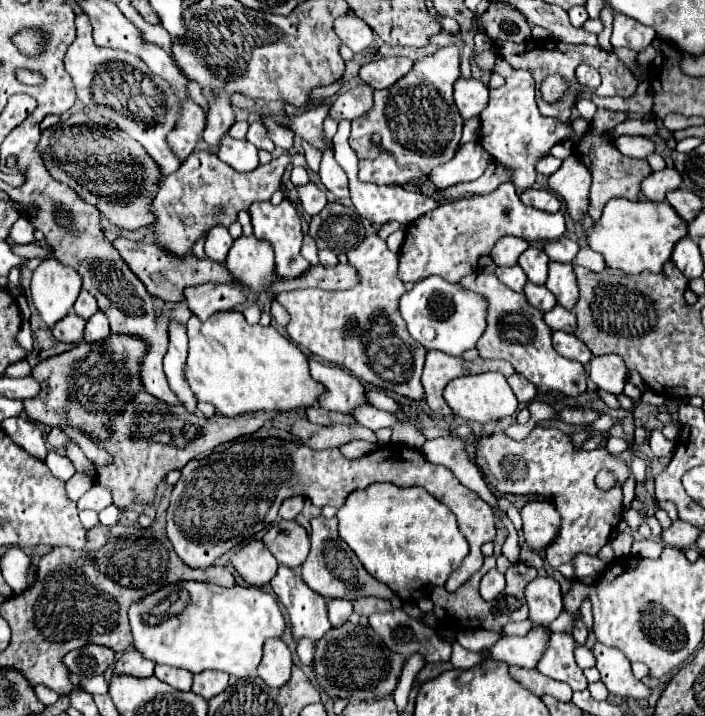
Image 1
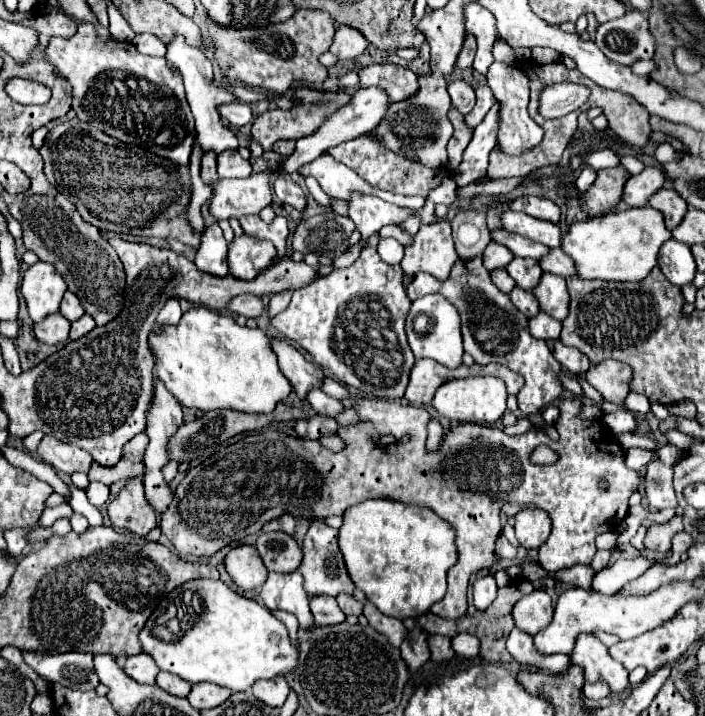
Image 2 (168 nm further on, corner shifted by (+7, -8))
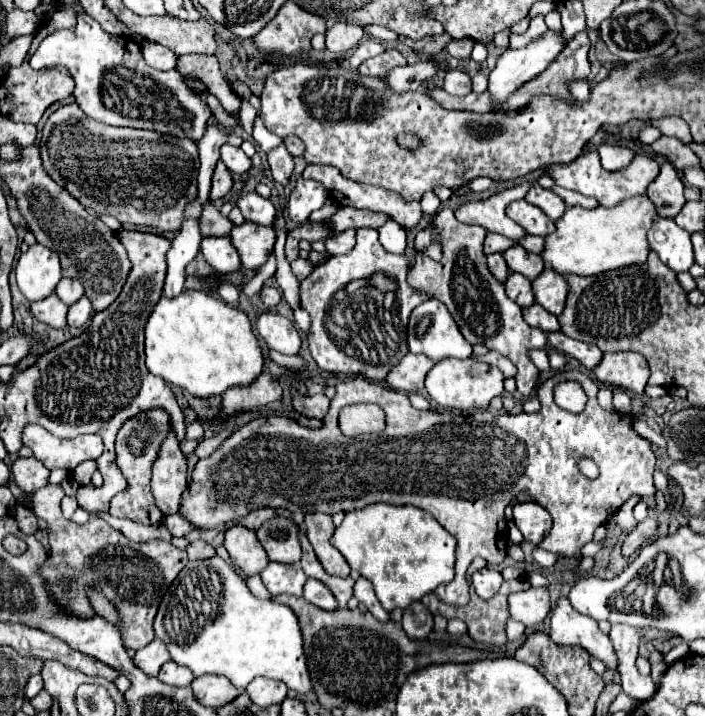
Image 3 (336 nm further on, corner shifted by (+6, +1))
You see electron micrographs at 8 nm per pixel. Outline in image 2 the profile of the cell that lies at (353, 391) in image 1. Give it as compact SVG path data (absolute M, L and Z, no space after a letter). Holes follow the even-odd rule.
M271 337L271 349L277 355L277 363L281 373L291 381L291 385L295 387L297 395L305 401L305 395L311 387L319 387L323 373L321 369L317 369L311 361L307 361L293 345L289 345L287 341L275 339Z

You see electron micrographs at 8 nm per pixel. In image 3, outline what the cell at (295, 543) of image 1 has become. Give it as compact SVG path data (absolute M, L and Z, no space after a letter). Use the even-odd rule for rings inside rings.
M272 518L264 522L256 534L270 560L288 564L288 560L294 558L290 562L300 562L302 550L298 542L298 526L290 518Z

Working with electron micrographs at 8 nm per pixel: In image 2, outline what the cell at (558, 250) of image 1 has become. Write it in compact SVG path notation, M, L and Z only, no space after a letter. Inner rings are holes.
M503 227L491 231L491 239L501 243L501 245L505 245L517 257L531 257L531 259L539 261L541 257L545 257L549 253L549 247L545 247L541 243L535 243L531 239L525 239L525 237L517 235L517 233L505 231Z

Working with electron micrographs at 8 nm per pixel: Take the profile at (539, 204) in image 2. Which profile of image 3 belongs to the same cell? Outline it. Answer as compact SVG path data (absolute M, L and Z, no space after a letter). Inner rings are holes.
M532 186L532 188L528 190L528 194L526 194L524 200L526 200L528 204L534 204L534 206L538 206L540 210L544 210L552 220L558 220L558 218L564 214L564 210L566 210L564 200L562 200L560 196L556 196L556 194L550 192L550 190L544 190L544 188L540 188L540 186Z

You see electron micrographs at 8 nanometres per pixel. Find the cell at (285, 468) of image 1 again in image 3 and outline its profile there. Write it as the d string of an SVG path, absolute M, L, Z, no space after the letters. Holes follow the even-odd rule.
M566 370L562 374L556 374L552 378L548 378L544 384L538 386L538 398L542 402L542 410L536 412L536 414L506 414L506 412L500 412L500 414L492 414L492 412L474 412L474 414L452 414L452 412L436 412L436 410L416 410L410 400L408 400L408 394L404 392L396 392L396 390L390 390L390 388L384 388L382 384L378 382L368 382L364 380L362 376L350 380L350 382L340 382L336 384L336 396L332 400L332 406L328 410L328 414L324 416L324 428L322 430L310 430L310 428L304 428L300 426L296 420L292 418L286 418L286 416L268 416L264 420L254 420L254 422L248 422L246 426L242 426L238 432L234 432L230 438L226 438L220 448L208 456L208 458L202 458L196 462L194 466L194 472L192 472L192 484L188 484L186 492L182 494L182 504L180 504L180 510L178 514L188 520L194 528L198 530L212 530L212 528L218 528L218 526L232 526L236 524L236 518L242 518L242 516L248 516L252 510L256 510L256 506L270 506L270 508L288 508L290 512L298 512L298 514L312 514L312 512L324 512L324 514L334 514L334 512L350 512L350 510L356 510L356 508L364 508L368 504L376 504L376 502L386 502L386 504L412 504L416 508L422 508L426 512L430 512L458 542L458 548L456 548L456 574L454 574L454 580L448 582L446 586L440 586L436 590L436 596L440 602L444 604L450 604L450 606L464 606L468 604L470 596L468 596L468 582L464 578L470 562L476 558L476 556L482 556L488 560L488 564L500 564L504 558L506 558L506 518L504 518L504 508L510 504L512 498L516 498L516 494L520 492L528 492L532 494L532 498L544 506L550 514L552 514L552 530L550 534L540 542L540 548L548 550L548 552L554 552L558 554L560 558L580 558L580 550L584 544L592 542L594 538L594 532L598 526L606 524L606 520L632 496L632 494L640 494L642 498L654 498L656 496L656 488L654 488L654 480L652 480L652 474L654 474L654 464L656 464L656 458L654 458L654 452L652 452L652 444L648 440L644 440L642 436L638 436L632 428L632 420L636 414L642 412L642 406L644 402L640 398L632 398L632 408L634 408L634 414L620 414L620 412L606 412L598 406L598 400L596 400L596 394L598 394L598 386L594 380L590 380L586 374L582 374L580 370ZM564 380L574 380L578 382L586 396L588 396L588 402L586 402L586 408L580 412L580 414L572 414L568 410L562 410L556 402L554 402L554 386L564 382ZM356 402L376 402L382 406L382 410L386 412L386 430L378 436L356 436L356 438L348 438L340 432L338 428L338 412L340 408L348 406L348 404L356 404ZM582 458L592 458L594 464L598 464L600 468L600 476L596 480L590 480L586 478L580 468L578 468L578 462Z

